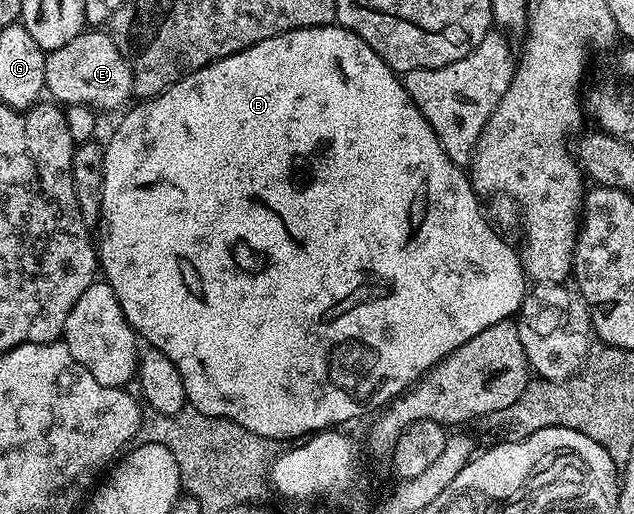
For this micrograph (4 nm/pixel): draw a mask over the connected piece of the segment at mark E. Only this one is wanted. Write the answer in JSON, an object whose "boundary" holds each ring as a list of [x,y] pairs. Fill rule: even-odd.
{"boundary":[[[89,28],[75,36],[75,40],[67,40],[63,48],[46,53],[45,88],[48,97],[53,97],[50,99],[65,106],[88,106],[94,112],[120,111],[126,105],[124,102],[134,97],[133,68],[123,52],[119,52],[112,33]]]}

